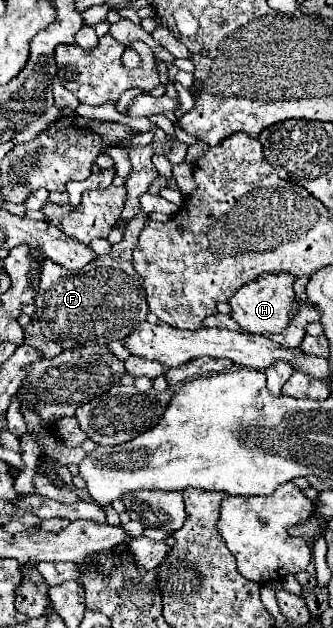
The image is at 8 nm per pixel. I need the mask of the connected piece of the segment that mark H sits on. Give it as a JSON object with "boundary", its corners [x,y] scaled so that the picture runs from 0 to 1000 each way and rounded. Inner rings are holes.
{"boundary":[[[844,432],[844,435],[796,435],[778,438],[766,447],[730,454],[712,460],[712,467],[688,476],[688,486],[700,492],[694,505],[724,518],[724,524],[784,533],[784,530],[832,530],[862,521],[874,511],[874,502],[886,495],[886,467],[880,467],[880,447],[886,441]]]}

